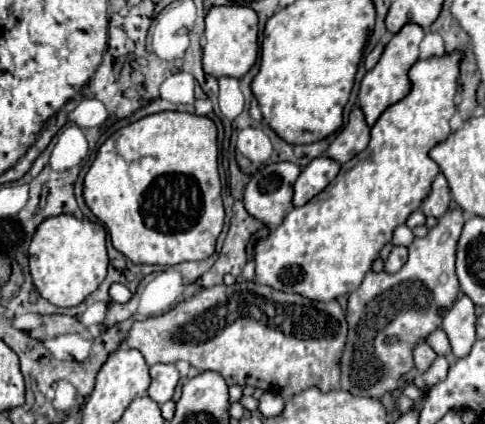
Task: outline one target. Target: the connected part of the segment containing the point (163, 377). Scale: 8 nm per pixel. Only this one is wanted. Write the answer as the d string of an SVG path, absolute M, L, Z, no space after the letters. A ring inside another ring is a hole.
M155 364L155 366L151 366L151 386L149 386L147 394L157 404L165 404L167 400L173 398L177 380L179 380L179 372L177 372L175 364Z

